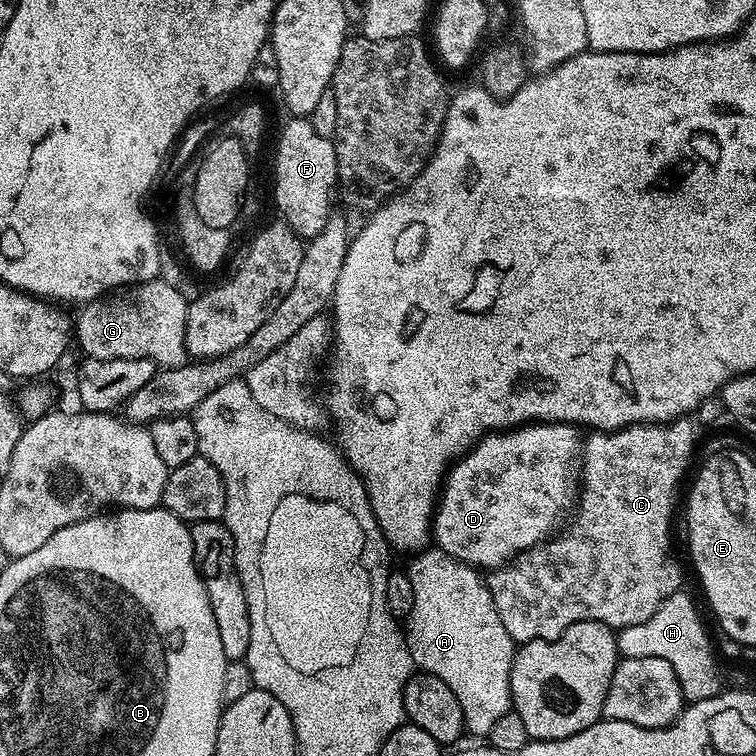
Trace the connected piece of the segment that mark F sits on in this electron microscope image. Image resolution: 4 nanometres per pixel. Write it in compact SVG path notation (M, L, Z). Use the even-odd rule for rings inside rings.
M292 118L276 140L276 181L272 192L276 195L276 208L281 212L283 223L297 236L311 238L318 235L333 215L332 191L337 191L336 145L318 130L311 119Z

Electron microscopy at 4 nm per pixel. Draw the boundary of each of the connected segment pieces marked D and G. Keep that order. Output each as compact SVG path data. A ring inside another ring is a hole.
M533 422L531 424L521 424L518 428L497 430L477 440L463 456L459 457L449 467L442 481L442 487L438 493L432 517L432 530L430 533L435 547L441 548L443 552L454 558L458 558L463 564L471 564L477 570L495 570L504 567L506 564L511 564L521 552L526 552L530 548L543 544L569 519L570 513L578 500L578 465L582 460L582 435L580 436L580 432L581 429L574 424Z
M160 279L154 281L147 281L145 284L138 284L135 286L129 286L119 294L109 294L101 299L93 300L86 304L79 312L80 317L75 317L74 320L74 340L75 343L80 343L79 351L83 353L87 359L90 360L109 360L110 358L146 358L147 360L153 360L157 366L163 366L165 368L176 368L179 364L189 363L190 357L188 354L188 348L184 345L184 339L186 338L186 318L188 317L189 301L184 300L184 296L175 288L172 284L167 284L167 279Z

